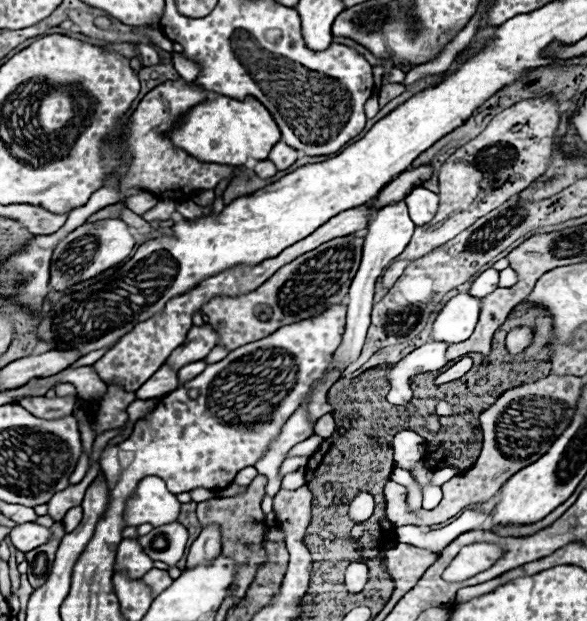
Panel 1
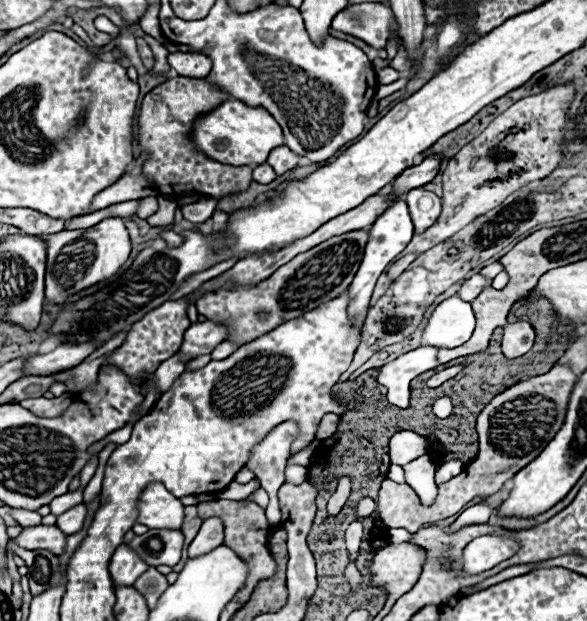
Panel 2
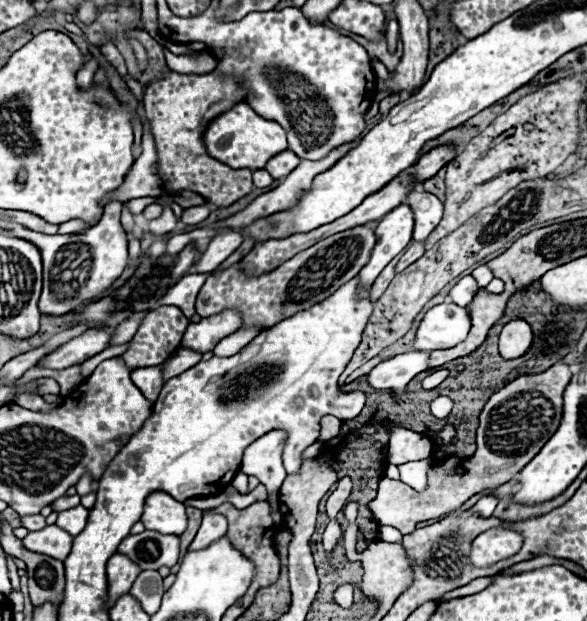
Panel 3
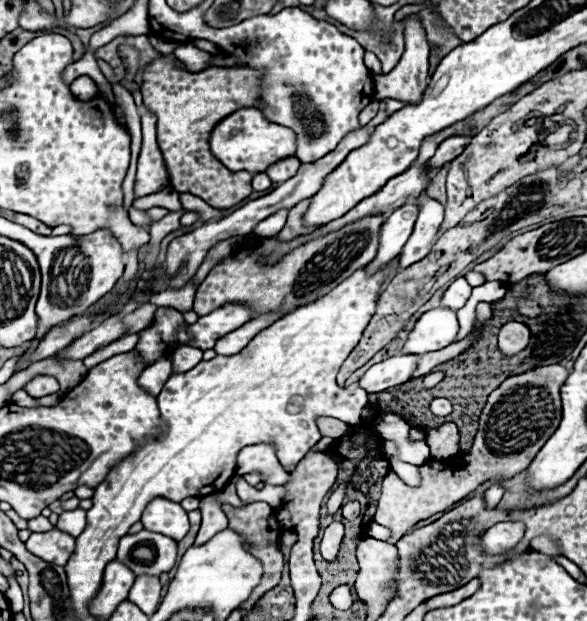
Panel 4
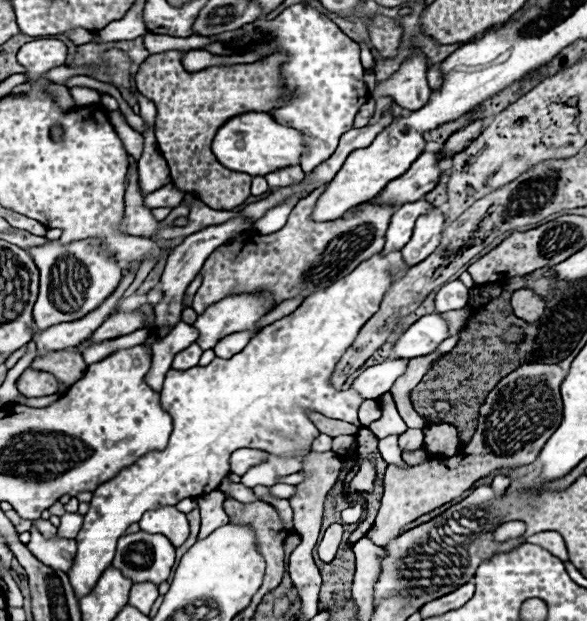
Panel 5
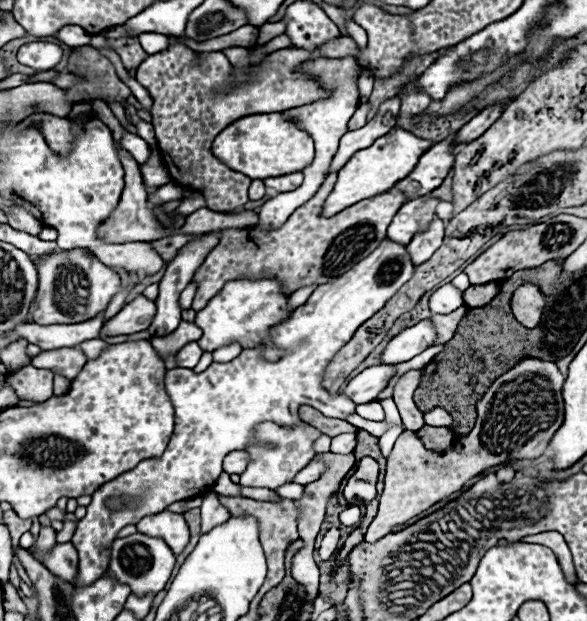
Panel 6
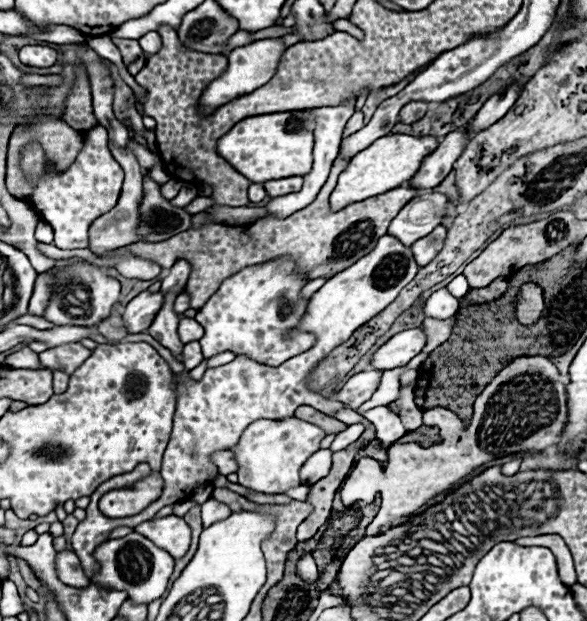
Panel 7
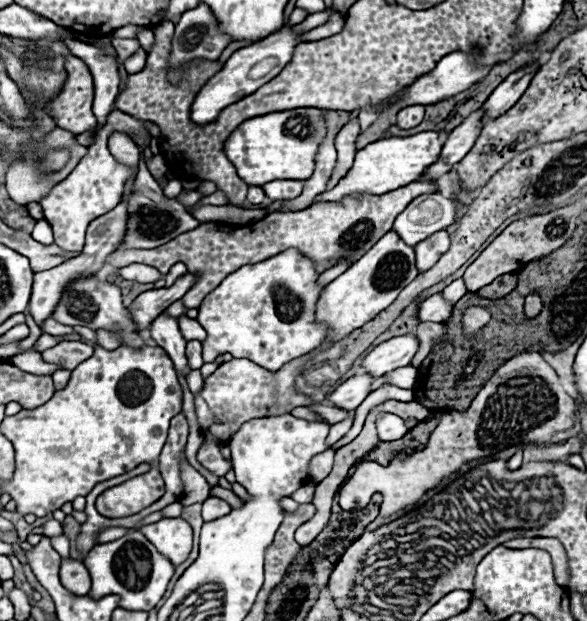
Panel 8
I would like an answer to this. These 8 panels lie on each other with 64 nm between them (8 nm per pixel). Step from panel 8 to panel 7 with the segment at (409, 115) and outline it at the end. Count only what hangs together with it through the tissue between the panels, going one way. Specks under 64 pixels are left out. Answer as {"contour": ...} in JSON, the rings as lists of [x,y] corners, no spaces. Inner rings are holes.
{"contour":[[[414,100],[414,102],[408,102],[402,110],[400,110],[400,122],[406,122],[406,124],[412,124],[414,120],[420,120],[428,110],[428,104],[424,100]]]}

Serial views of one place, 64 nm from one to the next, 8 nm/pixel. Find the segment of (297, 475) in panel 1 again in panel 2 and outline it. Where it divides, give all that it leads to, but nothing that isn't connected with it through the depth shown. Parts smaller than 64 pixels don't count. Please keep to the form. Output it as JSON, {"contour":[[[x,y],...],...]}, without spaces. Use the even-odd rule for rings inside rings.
{"contour":[[[286,468],[286,482],[302,484],[306,480],[306,468]]]}

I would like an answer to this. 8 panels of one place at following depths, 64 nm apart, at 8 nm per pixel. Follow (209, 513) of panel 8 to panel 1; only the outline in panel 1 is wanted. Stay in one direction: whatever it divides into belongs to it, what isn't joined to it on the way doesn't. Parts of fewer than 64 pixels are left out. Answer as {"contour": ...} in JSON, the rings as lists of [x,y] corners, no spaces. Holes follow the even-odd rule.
{"contour":[[[216,526],[204,528],[202,534],[198,536],[198,540],[190,548],[186,568],[196,568],[198,564],[204,564],[204,562],[210,562],[210,560],[218,558],[218,554],[220,554],[218,540],[220,540],[220,536],[218,536],[218,528]]]}

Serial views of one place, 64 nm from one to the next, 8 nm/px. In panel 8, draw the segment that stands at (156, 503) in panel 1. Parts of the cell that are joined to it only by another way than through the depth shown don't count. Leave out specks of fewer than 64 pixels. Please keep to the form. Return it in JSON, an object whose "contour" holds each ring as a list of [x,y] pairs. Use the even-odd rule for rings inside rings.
{"contour":[[[162,518],[138,528],[174,566],[182,564],[192,550],[192,530],[182,518]]]}

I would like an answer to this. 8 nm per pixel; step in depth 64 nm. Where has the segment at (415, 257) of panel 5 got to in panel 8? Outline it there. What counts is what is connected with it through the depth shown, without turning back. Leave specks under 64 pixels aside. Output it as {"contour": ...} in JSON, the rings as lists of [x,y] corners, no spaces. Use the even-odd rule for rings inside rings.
{"contour":[[[446,230],[434,232],[426,240],[418,242],[414,246],[418,270],[424,272],[426,268],[432,268],[438,262],[438,256],[442,256],[442,252],[446,252],[446,248],[448,248],[448,232]]]}

